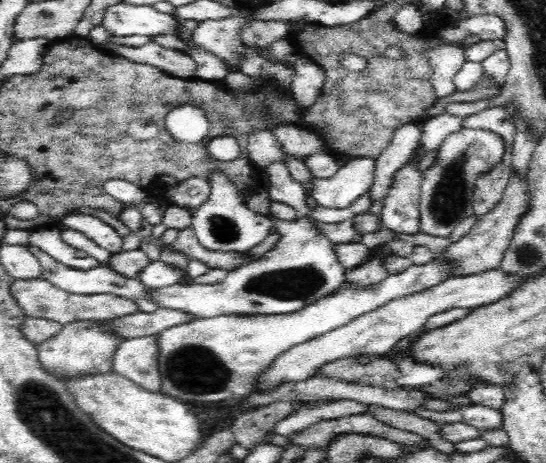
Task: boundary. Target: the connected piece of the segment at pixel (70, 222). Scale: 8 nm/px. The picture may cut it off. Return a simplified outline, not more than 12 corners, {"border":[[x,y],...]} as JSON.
{"border":[[74,211],[54,225],[76,229],[111,254],[123,237],[100,218]]}

